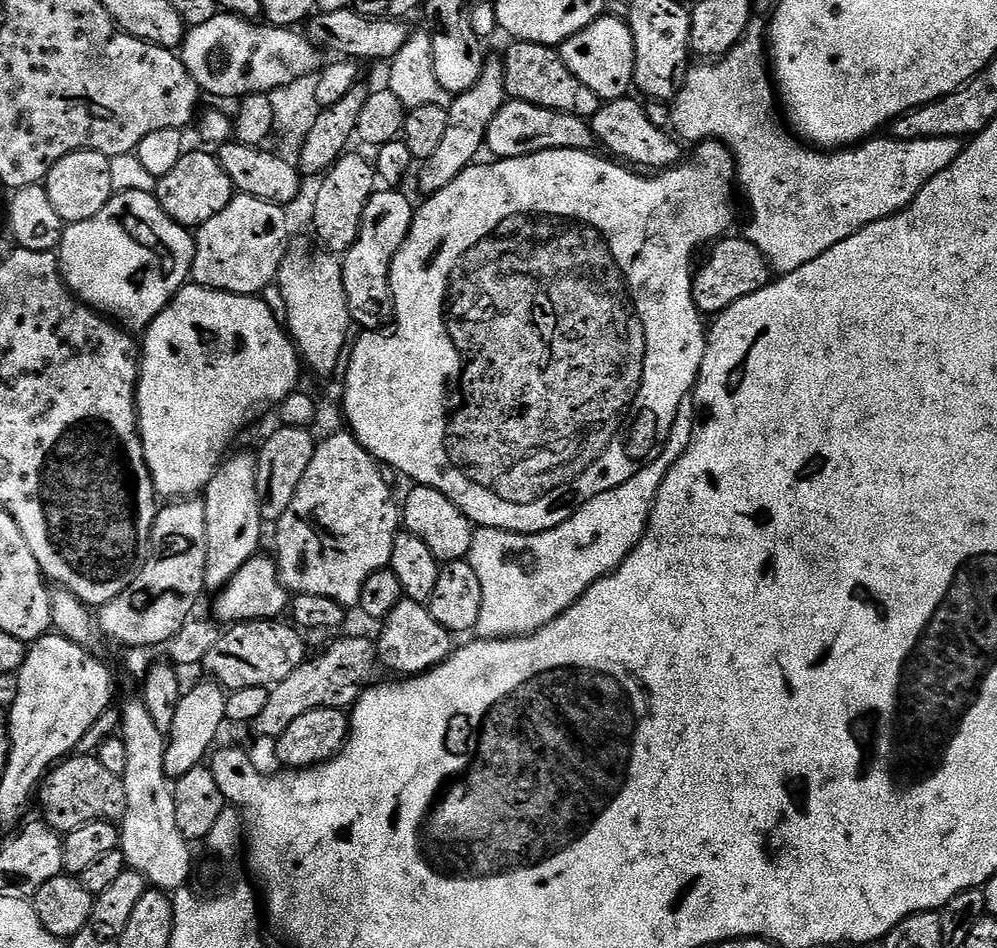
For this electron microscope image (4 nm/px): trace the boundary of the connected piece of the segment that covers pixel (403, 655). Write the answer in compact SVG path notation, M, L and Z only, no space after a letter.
M405 598L383 620L381 634L375 637L374 643L379 663L383 667L385 664L390 671L397 672L397 677L407 678L431 672L443 660L448 659L454 651L452 640L453 633L434 622L434 614L430 614L428 607Z

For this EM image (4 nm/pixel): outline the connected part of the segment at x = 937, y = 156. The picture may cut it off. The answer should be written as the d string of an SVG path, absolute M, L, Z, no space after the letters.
M754 18L750 21L744 33L736 41L736 45L725 56L713 59L711 62L696 63L693 63L685 71L684 83L680 86L680 92L676 95L676 99L671 101L671 131L681 141L721 140L724 143L723 147L731 152L733 160L736 161L736 175L739 187L741 184L748 191L748 208L752 211L752 217L748 220L746 239L754 246L758 246L758 250L762 250L762 254L768 259L768 267L776 274L798 270L802 266L806 266L806 262L810 262L814 258L818 258L826 250L838 246L838 242L850 238L858 230L862 230L879 220L885 220L888 216L894 215L895 212L901 212L920 193L922 186L926 182L930 182L930 178L934 178L942 170L946 170L959 158L962 151L961 141L954 136L921 136L918 140L897 140L895 138L880 140L881 138L868 138L855 146L849 146L843 150L821 150L815 146L809 146L805 141L793 135L791 131L785 130L778 119L778 96L774 91L774 80L770 75L770 64L766 59L766 24L765 21L763 24L760 18Z

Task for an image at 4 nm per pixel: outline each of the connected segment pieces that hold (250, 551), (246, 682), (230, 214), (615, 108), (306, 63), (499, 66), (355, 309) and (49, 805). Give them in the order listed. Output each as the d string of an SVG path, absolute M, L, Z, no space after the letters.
M240 452L237 456L229 455L216 469L214 478L202 493L206 506L206 578L205 589L219 590L246 566L246 562L261 551L260 548L260 507L258 506L258 486L256 485L256 456L253 453Z
M283 619L247 620L231 625L206 654L202 668L228 692L246 690L246 686L271 689L272 685L282 682L282 678L290 678L309 655L304 645L305 633L291 623L284 623Z
M233 195L226 210L214 214L210 222L195 229L196 253L191 279L203 288L229 292L239 296L254 296L273 287L282 258L288 252L288 216L283 207L262 198Z
M625 98L601 103L597 112L590 117L592 132L597 138L599 147L601 149L604 147L605 153L613 152L608 154L644 170L664 170L681 163L682 156L679 148L681 145L665 129L654 126L654 122L648 120L647 107L643 103L640 105L639 99L636 99L637 101L632 99Z
M218 14L210 22L191 25L185 31L178 55L201 93L235 98L269 94L313 71L318 48L307 35L299 36L292 28L256 27L260 26L240 16Z
M485 59L484 68L474 86L470 86L468 90L457 95L447 108L446 135L442 137L438 150L434 150L430 158L422 161L421 168L424 169L420 172L420 188L424 194L441 192L446 186L450 186L450 182L454 182L468 168L473 167L477 159L475 156L479 154L480 148L482 152L485 147L490 122L494 120L498 110L508 99L503 59Z
M377 190L373 192L358 230L358 238L348 252L343 253L342 278L346 286L346 302L352 315L352 323L360 330L380 330L394 320L392 302L392 263L406 242L412 225L414 204L400 190Z
M72 754L55 765L44 777L38 789L38 804L39 800L40 808L44 811L43 823L49 824L50 827L61 834L73 832L78 830L78 826L86 826L90 822L98 822L99 820L119 822L123 820L126 814L124 777L118 774L110 774L110 770L106 770L106 766L102 766L102 762L98 762L95 755L92 754Z

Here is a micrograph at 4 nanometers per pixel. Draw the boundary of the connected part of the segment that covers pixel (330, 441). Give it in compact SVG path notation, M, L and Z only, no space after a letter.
M344 432L328 436L317 443L314 458L310 458L310 467L302 477L302 482L298 482L298 494L294 494L290 510L286 510L286 514L275 521L274 559L280 567L280 580L289 593L334 598L334 602L347 610L359 605L366 578L391 565L396 533L402 528L402 512L398 500L392 497L391 486L380 473L381 465L356 441L355 436Z

